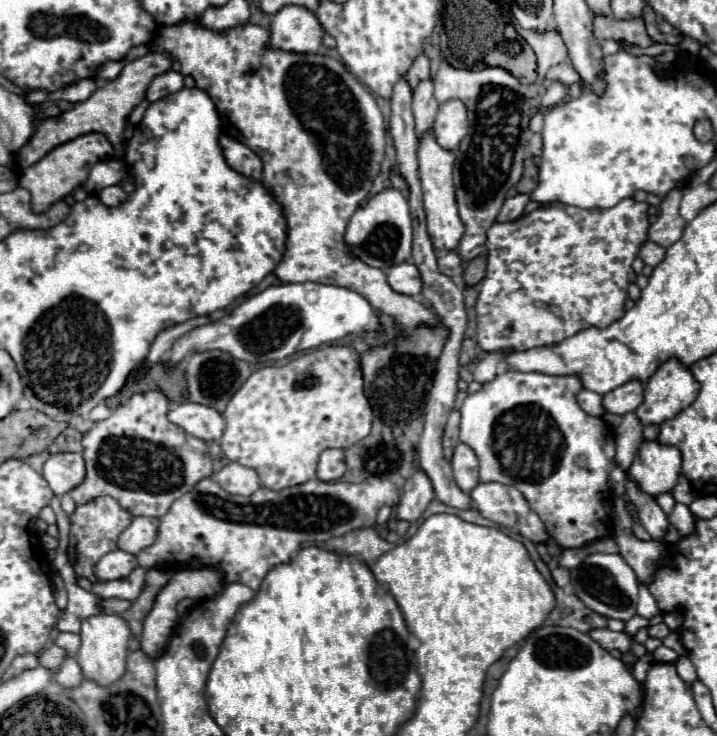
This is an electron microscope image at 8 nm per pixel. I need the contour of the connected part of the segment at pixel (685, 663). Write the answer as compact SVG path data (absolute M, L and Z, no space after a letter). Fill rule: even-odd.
M681 656L681 658L675 662L675 668L677 668L679 676L681 676L685 682L693 684L693 682L697 680L697 672L695 672L695 666L691 664L691 660L689 660L687 656Z

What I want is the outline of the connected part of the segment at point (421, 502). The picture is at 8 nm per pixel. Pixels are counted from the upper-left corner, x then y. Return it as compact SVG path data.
M417 470L405 482L401 502L397 506L397 518L403 518L407 522L419 520L433 498L435 494L433 494L433 484L429 482L429 476L423 470Z

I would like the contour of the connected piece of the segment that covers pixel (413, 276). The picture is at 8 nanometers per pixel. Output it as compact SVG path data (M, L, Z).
M407 262L391 266L387 270L387 282L399 294L409 294L409 296L421 294L421 288L423 288L423 282L419 278L419 270Z

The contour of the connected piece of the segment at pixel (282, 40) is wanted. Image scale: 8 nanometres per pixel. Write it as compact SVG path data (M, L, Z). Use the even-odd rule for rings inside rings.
M285 6L271 18L269 48L297 52L297 54L315 54L321 48L323 28L317 22L317 16L301 6Z

